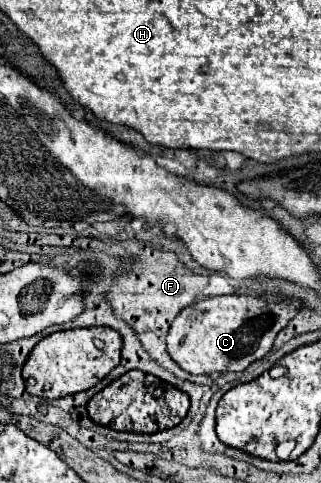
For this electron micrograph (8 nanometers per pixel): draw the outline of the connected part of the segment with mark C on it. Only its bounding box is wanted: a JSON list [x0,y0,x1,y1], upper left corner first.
[168,294,304,374]

